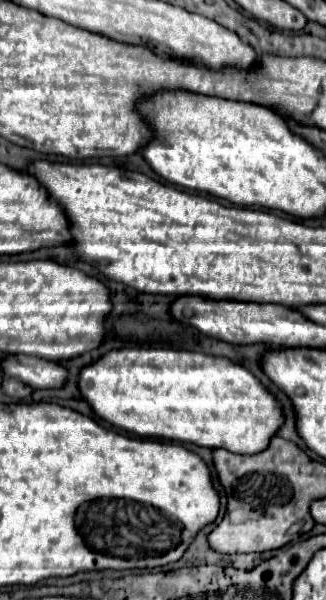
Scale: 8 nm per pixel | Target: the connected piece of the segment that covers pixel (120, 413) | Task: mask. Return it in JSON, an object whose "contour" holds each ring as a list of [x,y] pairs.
{"contour":[[[120,348],[80,368],[78,388],[88,406],[106,422],[142,438],[166,438],[206,448],[226,448],[234,454],[264,450],[282,426],[282,410],[276,398],[240,364],[188,350],[170,348]]]}

